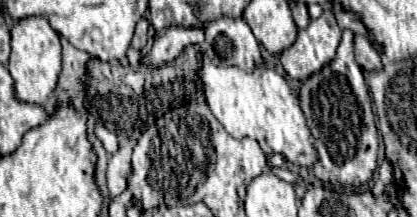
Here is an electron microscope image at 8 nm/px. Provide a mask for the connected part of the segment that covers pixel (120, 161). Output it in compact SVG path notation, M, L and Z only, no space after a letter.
M130 138L120 141L120 149L110 155L107 167L107 186L111 201L127 187L127 174L130 170L131 156L136 143Z

